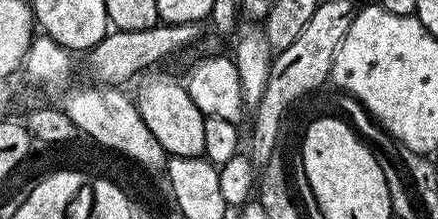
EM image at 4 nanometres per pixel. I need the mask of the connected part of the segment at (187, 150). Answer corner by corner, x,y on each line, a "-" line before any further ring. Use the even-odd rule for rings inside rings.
147,72
142,75
143,83
139,86
137,105
145,124
149,124
149,132
157,136
161,148
168,155
177,158
197,158
205,148
205,116
193,104
186,85
170,82
159,74

